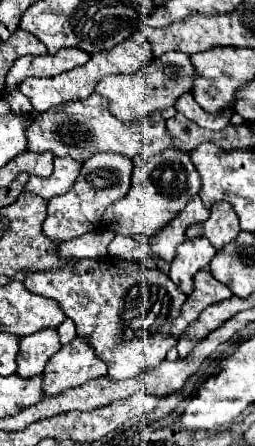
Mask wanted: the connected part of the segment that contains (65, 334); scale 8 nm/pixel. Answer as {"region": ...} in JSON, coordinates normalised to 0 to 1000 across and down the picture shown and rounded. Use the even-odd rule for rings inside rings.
{"region":[[[259,713],[259,717],[227,731],[227,749],[235,749],[235,767],[243,767],[243,771],[275,767],[275,762],[298,753],[298,735],[282,731],[282,717],[275,717],[275,713]]]}

